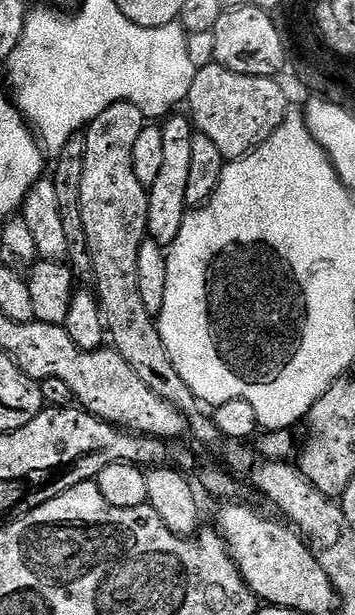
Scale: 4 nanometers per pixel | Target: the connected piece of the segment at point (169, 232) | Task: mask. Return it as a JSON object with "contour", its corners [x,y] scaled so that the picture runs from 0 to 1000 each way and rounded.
{"contour":[[[473,187],[454,202],[454,226],[459,228],[459,267],[442,281],[442,296],[420,302],[414,327],[420,348],[414,350],[414,382],[445,397],[476,400],[510,380],[510,361],[521,361],[532,333],[521,322],[521,302],[532,302],[532,275],[538,268],[544,224],[555,210],[538,198],[535,187]]]}

